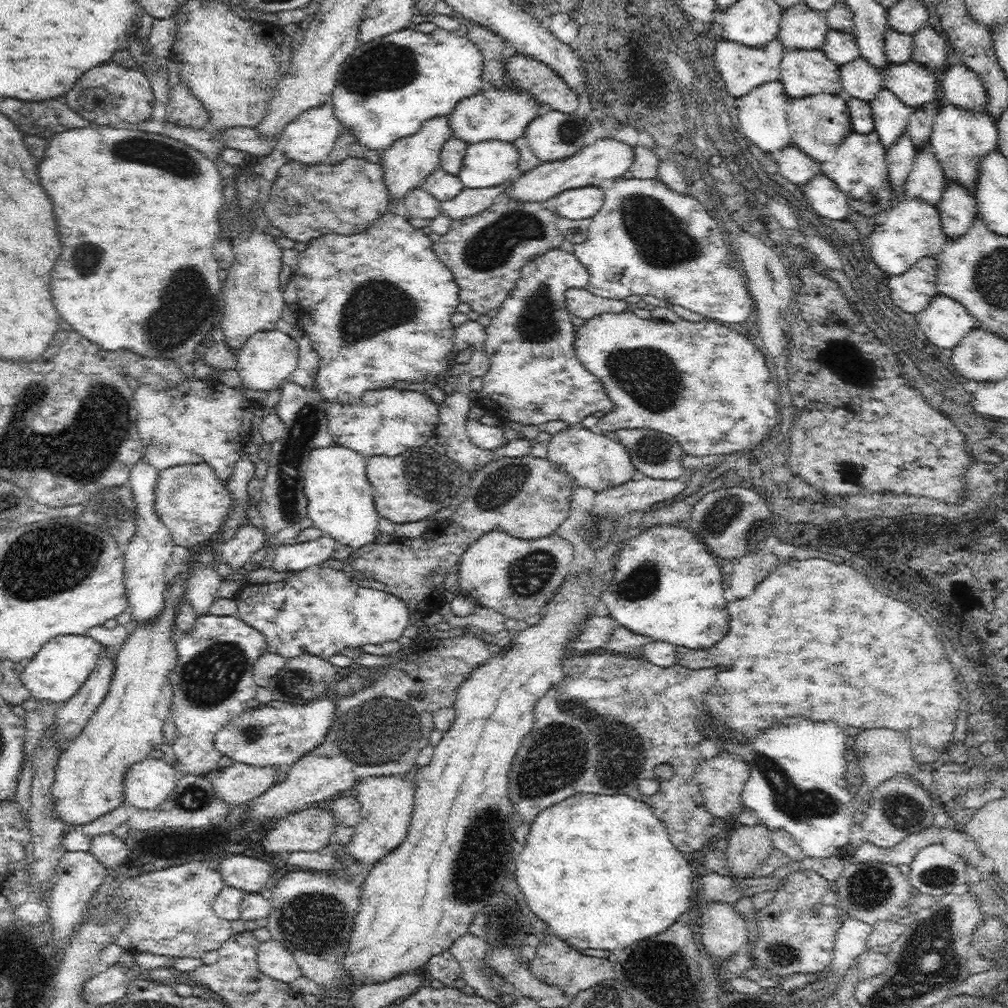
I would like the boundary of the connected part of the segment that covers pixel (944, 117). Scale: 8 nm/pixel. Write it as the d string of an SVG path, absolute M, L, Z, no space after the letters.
M947 101L937 105L929 143L946 181L952 181L972 193L975 192L978 183L980 162L994 150L999 150L997 126L988 113L962 110Z

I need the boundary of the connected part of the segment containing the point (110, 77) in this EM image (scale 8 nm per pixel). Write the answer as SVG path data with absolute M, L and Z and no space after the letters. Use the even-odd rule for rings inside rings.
M106 62L90 68L78 78L72 90L66 94L66 104L82 118L99 125L118 126L119 122L137 124L151 118L157 103L153 95L149 77L135 65L121 66L116 62Z

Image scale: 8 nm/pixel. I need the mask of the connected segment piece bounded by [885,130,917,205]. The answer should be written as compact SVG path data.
M907 133L900 134L900 138L894 144L886 147L885 157L888 173L890 173L890 187L892 200L890 203L896 205L902 198L906 180L913 168L917 148Z

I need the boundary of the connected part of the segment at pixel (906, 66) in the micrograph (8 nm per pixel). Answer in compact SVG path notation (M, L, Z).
M914 59L902 64L889 63L882 72L882 87L891 90L906 106L915 109L935 104L939 88L933 71Z

